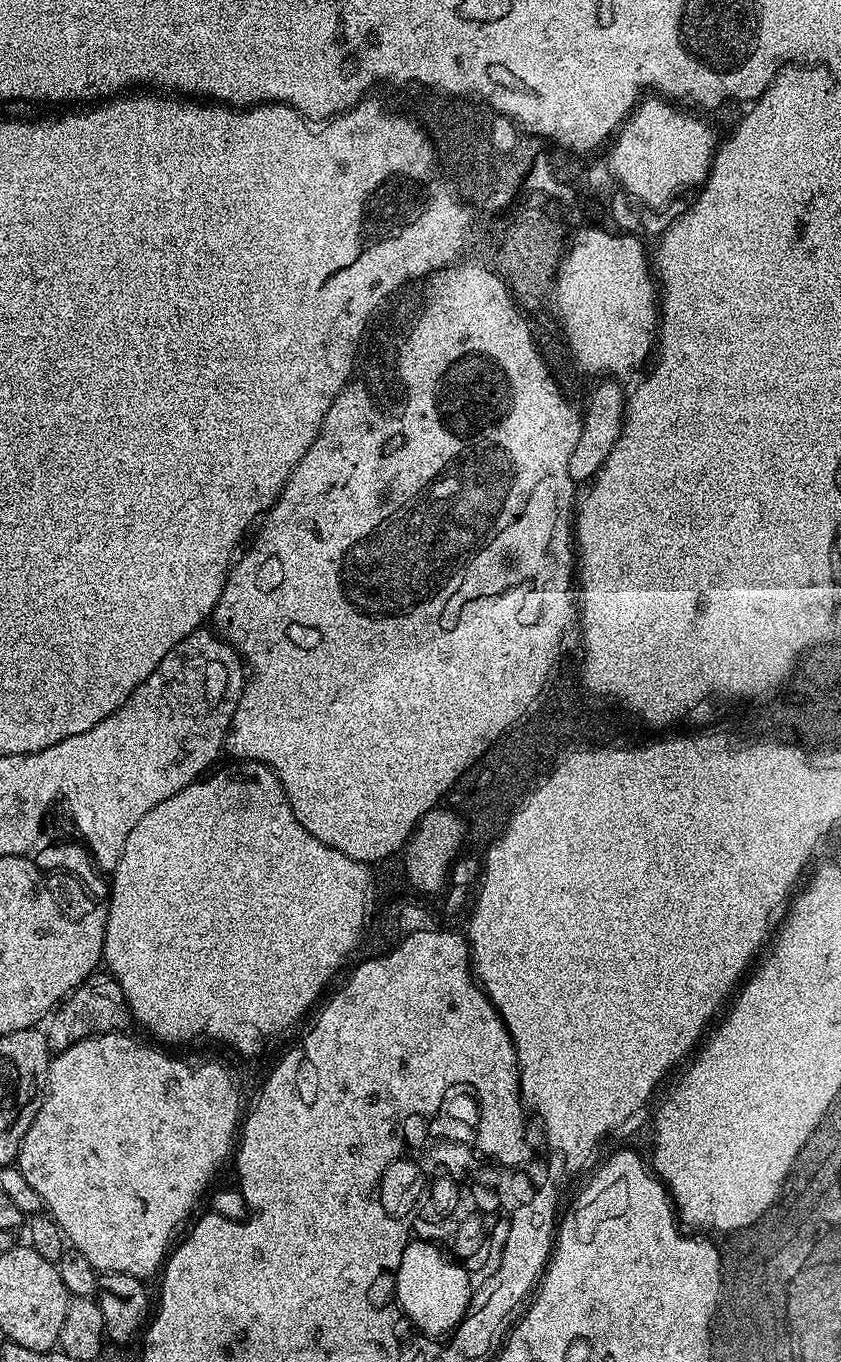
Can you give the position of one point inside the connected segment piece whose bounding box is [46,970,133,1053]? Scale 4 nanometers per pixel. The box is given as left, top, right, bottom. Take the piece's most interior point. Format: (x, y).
(97, 1006)

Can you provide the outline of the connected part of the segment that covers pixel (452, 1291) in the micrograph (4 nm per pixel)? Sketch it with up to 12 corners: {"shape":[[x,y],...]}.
{"shape":[[436,1248],[398,1262],[400,1300],[428,1332],[468,1304],[468,1276]]}

